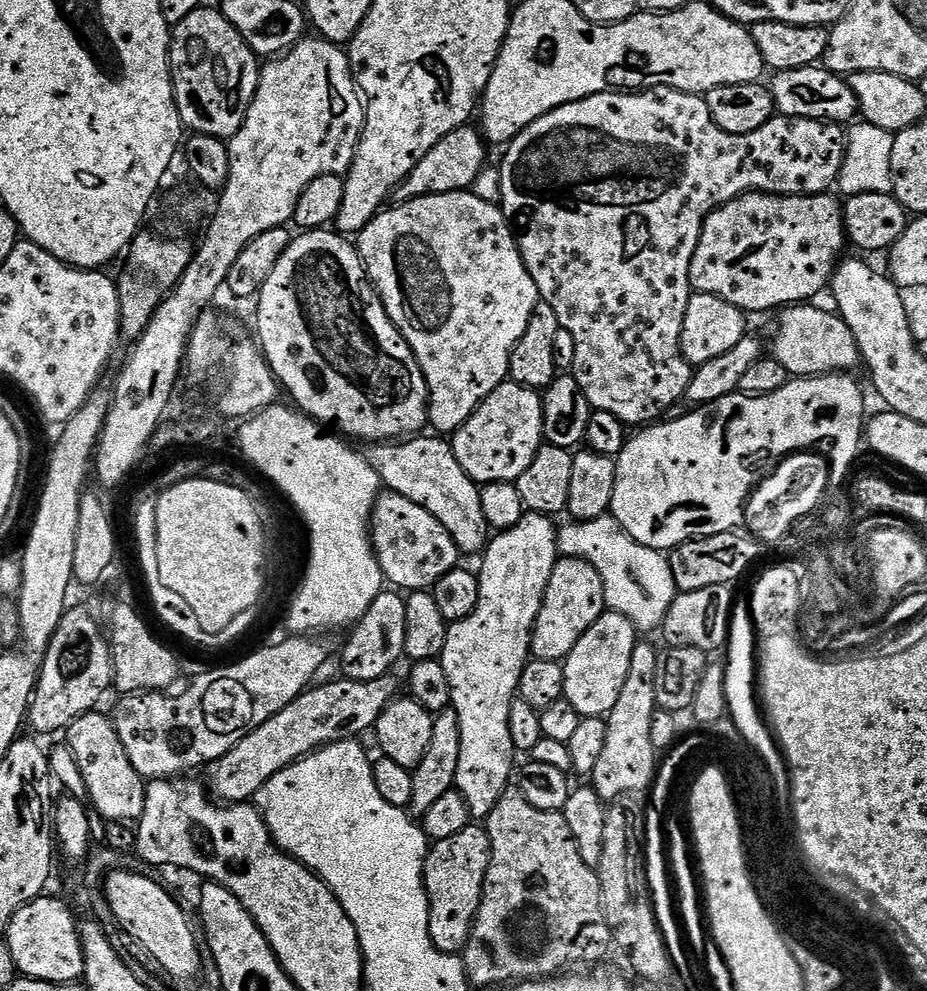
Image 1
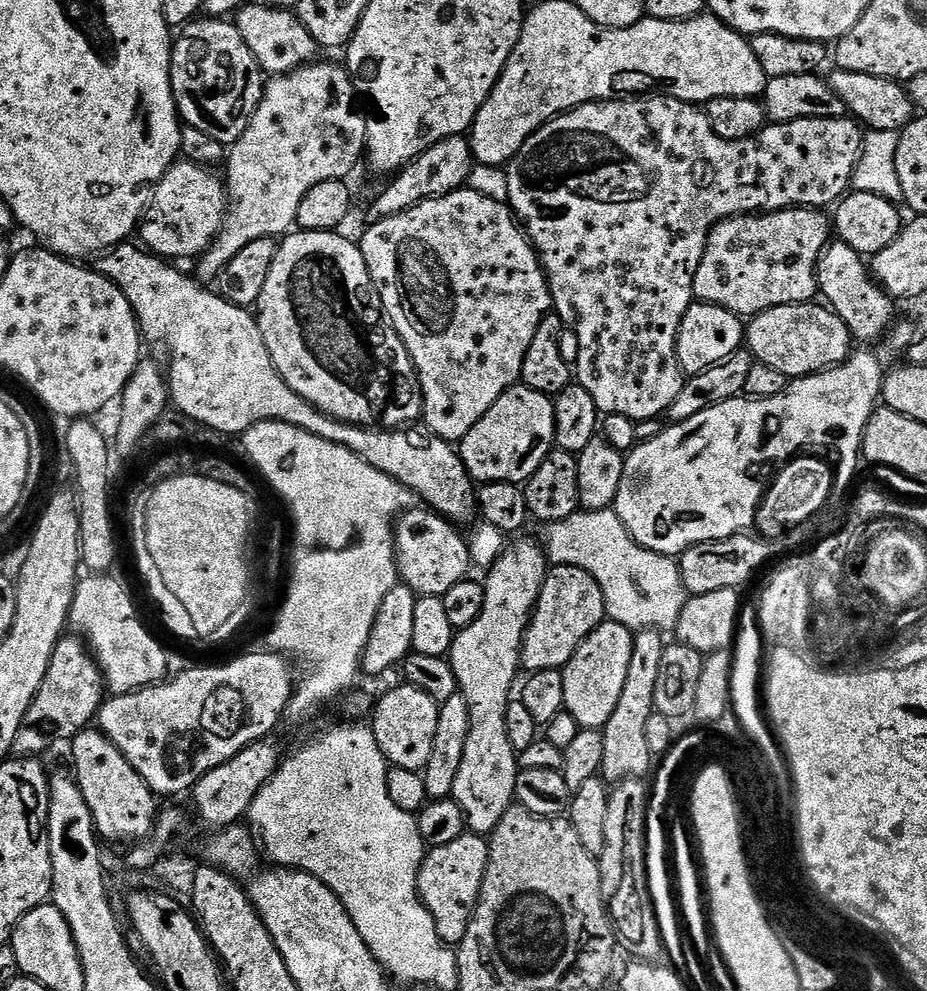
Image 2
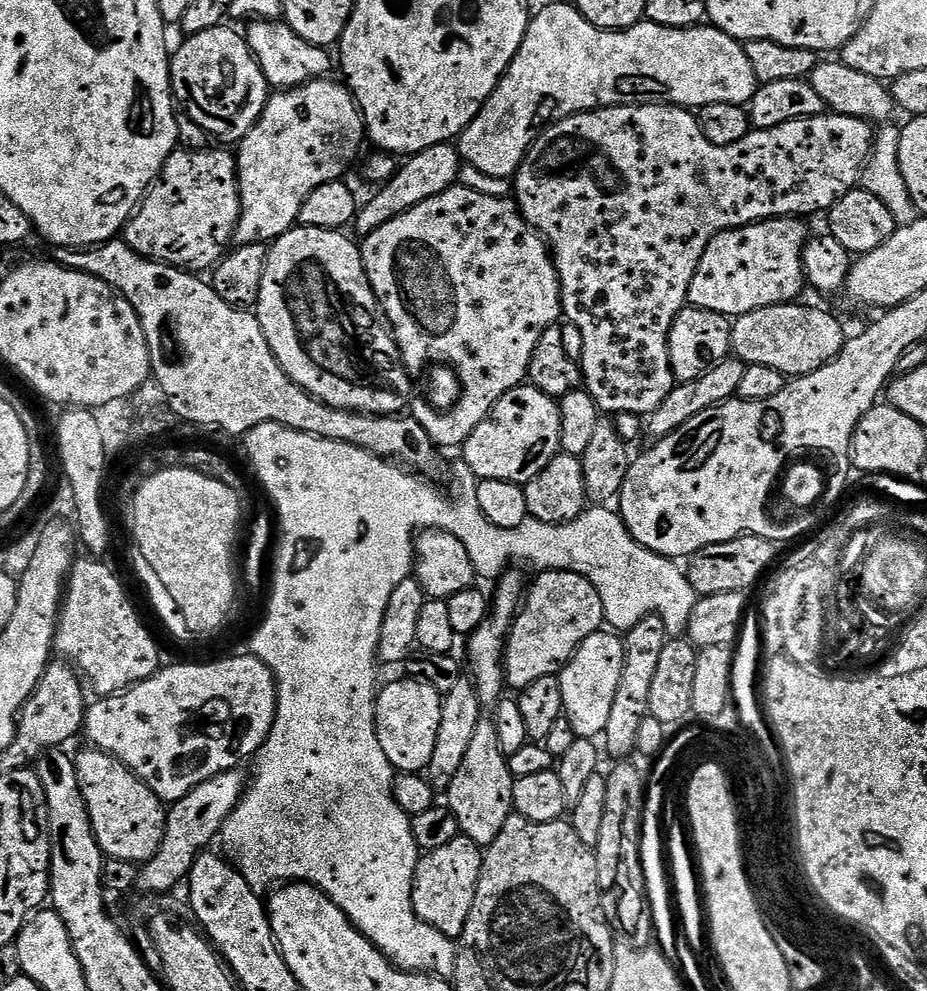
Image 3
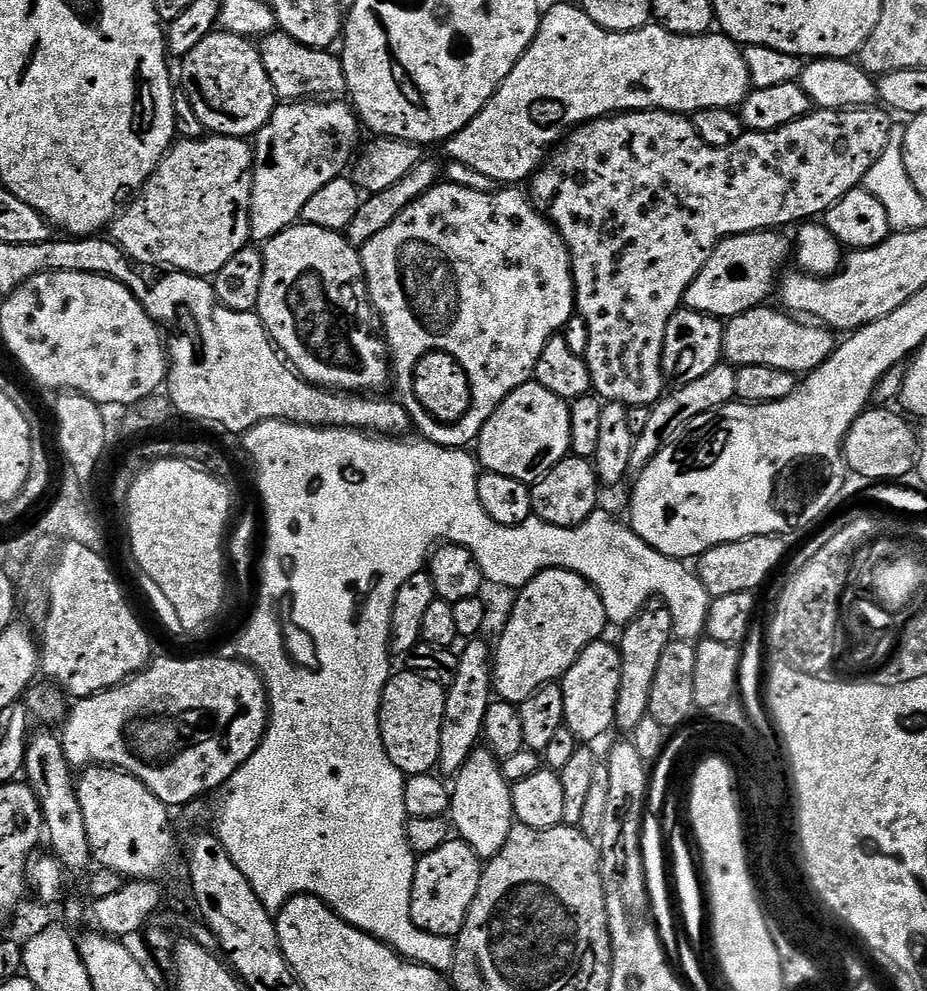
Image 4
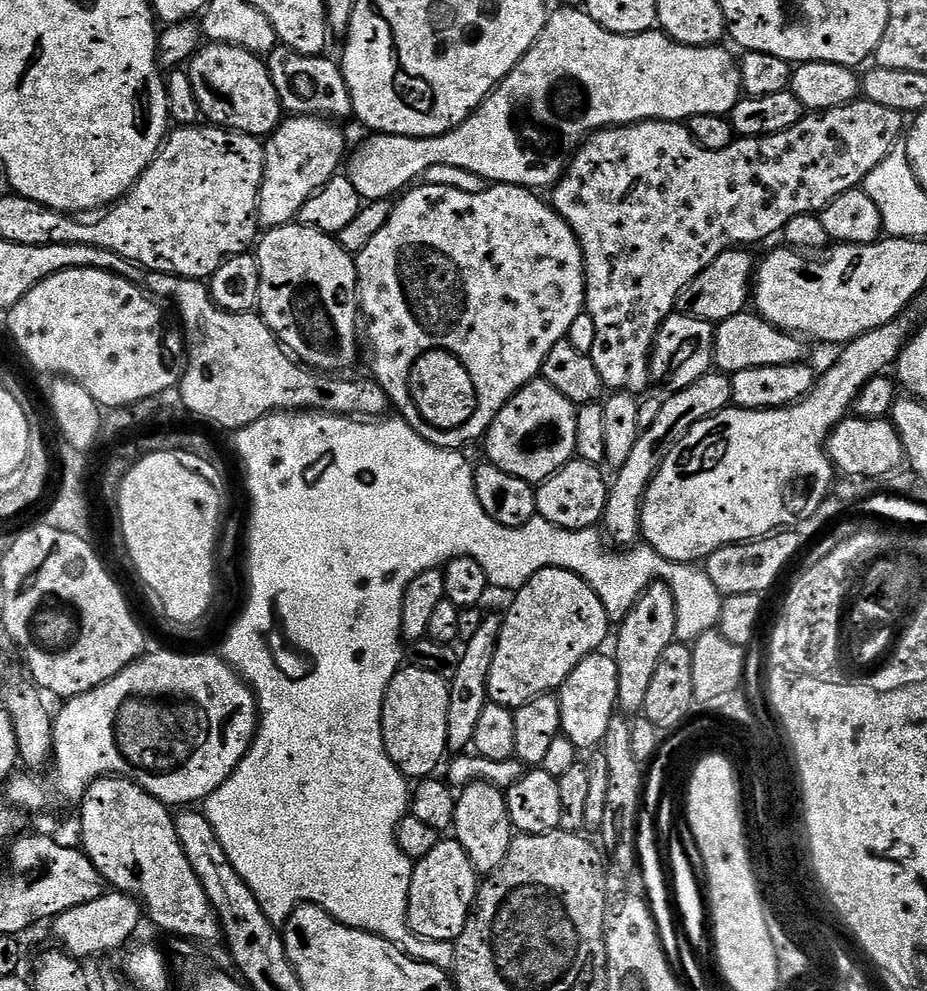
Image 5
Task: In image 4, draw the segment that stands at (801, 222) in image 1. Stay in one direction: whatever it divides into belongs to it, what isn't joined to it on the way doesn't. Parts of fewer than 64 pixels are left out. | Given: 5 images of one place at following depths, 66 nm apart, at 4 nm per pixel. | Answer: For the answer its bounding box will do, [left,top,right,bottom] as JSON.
[683,230,790,318]

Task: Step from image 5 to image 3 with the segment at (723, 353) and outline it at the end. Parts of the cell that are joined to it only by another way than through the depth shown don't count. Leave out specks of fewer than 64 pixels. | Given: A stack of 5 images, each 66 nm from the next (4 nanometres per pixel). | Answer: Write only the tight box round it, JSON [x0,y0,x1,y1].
[731,303,846,378]

